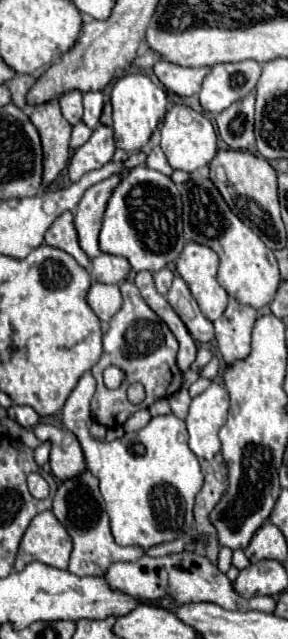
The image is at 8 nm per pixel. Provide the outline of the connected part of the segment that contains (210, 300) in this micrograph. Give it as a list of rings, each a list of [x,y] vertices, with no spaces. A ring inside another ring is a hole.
[[[188,243],[176,265],[176,271],[190,287],[200,311],[210,321],[222,317],[228,305],[228,293],[216,281],[216,269],[216,253],[210,247],[200,247],[198,243]]]

